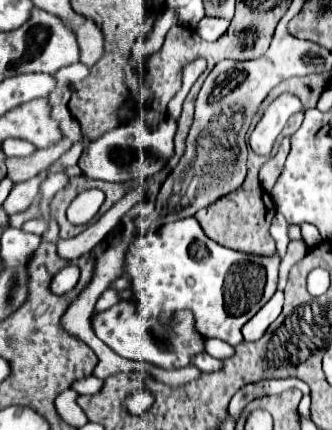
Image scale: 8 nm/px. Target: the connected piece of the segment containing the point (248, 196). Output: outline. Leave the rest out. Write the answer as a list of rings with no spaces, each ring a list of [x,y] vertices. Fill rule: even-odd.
[[[248,148],[248,170],[245,182],[237,190],[221,196],[207,208],[199,210],[195,218],[201,224],[203,232],[225,248],[233,248],[233,250],[247,252],[247,254],[275,254],[275,240],[269,234],[269,226],[275,216],[275,204],[259,182],[259,168],[265,163],[265,158],[255,155],[253,150]]]

